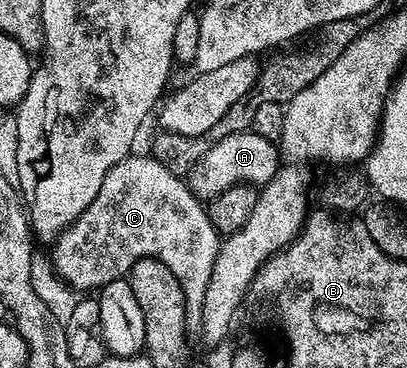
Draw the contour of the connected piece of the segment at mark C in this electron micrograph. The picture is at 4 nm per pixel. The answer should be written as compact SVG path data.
M130 154L110 169L95 201L52 244L53 270L76 292L93 293L111 281L126 278L127 265L140 259L158 259L183 285L187 321L200 324L219 234L209 220L206 204L189 190L182 176L171 173L148 154L137 154Z

